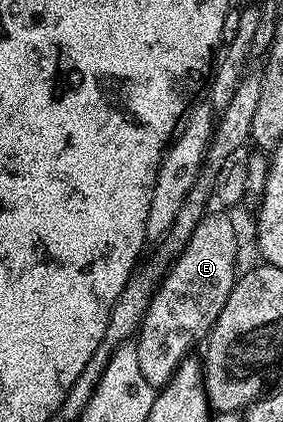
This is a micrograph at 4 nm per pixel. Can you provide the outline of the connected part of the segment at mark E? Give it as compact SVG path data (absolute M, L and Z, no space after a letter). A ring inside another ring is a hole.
M206 213L199 220L195 232L191 232L191 240L183 248L183 252L169 267L169 271L161 280L156 292L153 293L151 304L141 322L141 329L135 335L135 345L139 356L141 374L155 388L160 388L173 378L177 365L190 353L189 350L197 341L204 339L212 330L219 312L223 312L223 304L227 296L231 296L231 288L239 277L237 270L237 230L233 222L225 214Z

